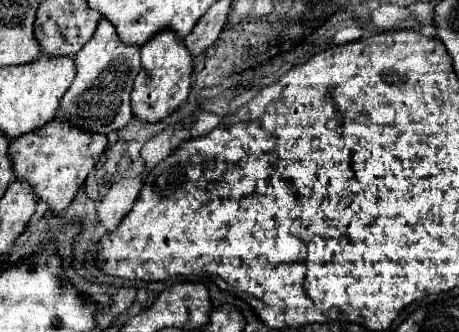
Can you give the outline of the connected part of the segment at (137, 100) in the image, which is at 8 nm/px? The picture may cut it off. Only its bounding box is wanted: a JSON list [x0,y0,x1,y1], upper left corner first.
[131,30,193,124]

